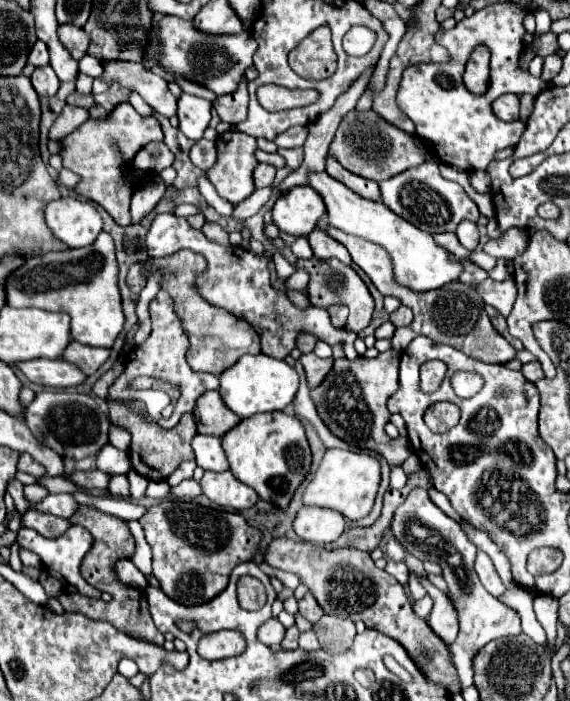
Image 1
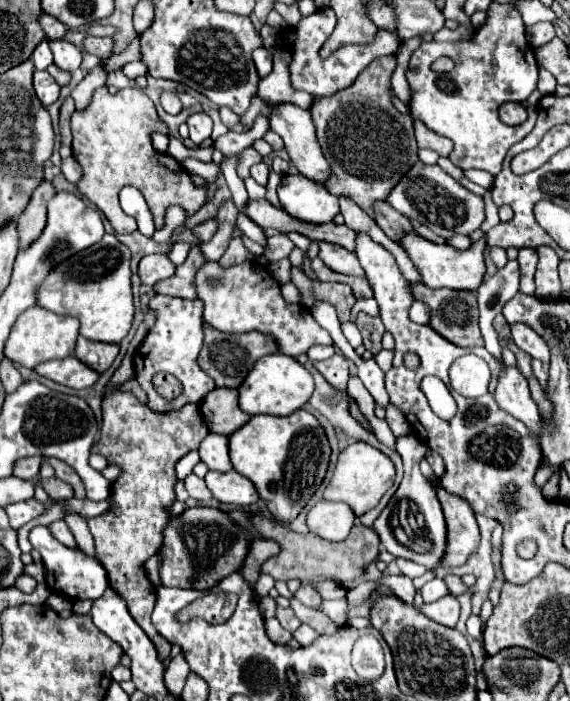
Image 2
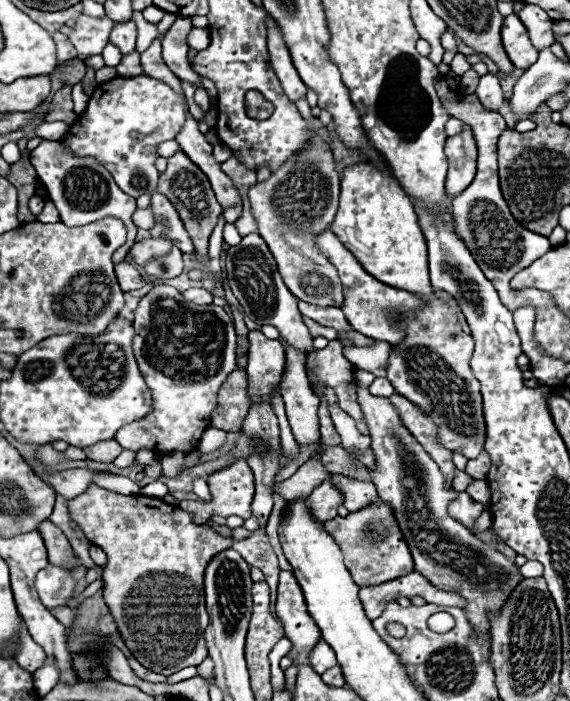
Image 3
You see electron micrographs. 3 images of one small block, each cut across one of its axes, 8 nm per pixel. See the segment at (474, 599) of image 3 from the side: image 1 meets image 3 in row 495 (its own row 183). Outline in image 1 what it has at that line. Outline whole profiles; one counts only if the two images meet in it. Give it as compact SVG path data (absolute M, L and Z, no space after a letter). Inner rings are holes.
M424 162L416 168L404 170L388 180L382 180L380 190L382 190L382 202L388 204L388 208L392 208L398 216L408 220L416 228L430 232L430 234L456 232L460 220L468 218L468 220L476 222L480 216L478 206L464 192L464 188L460 184L444 180L440 176L438 162Z

